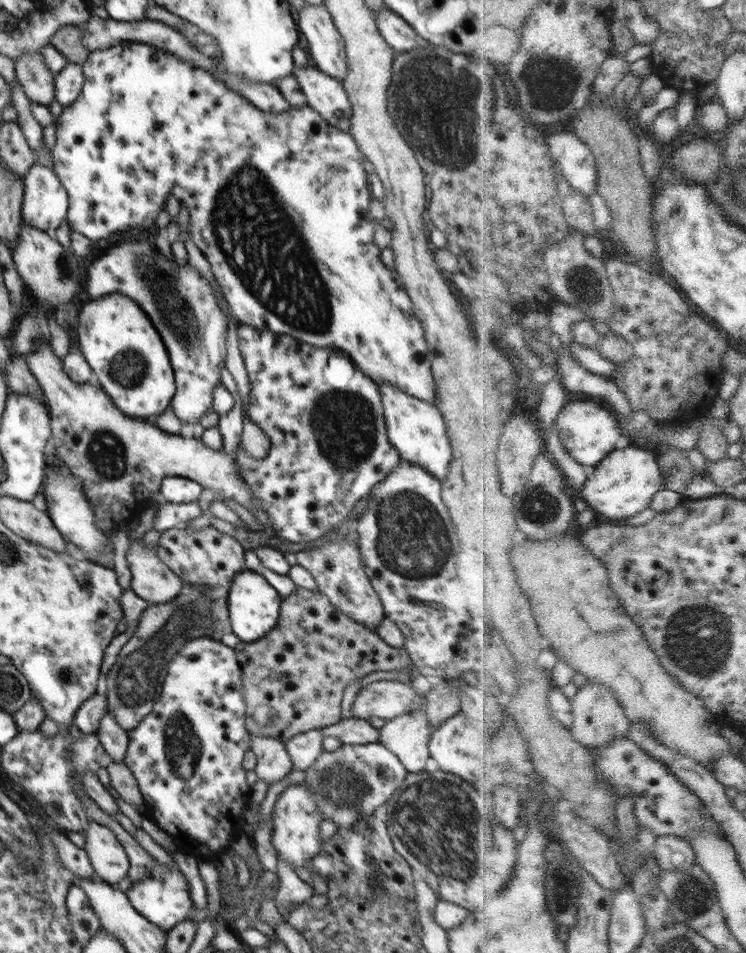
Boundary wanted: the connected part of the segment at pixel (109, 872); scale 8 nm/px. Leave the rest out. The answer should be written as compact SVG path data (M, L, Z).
M94 821L83 830L83 835L83 849L87 852L94 873L104 883L116 887L127 876L129 870L127 852L118 842L117 835L108 826Z

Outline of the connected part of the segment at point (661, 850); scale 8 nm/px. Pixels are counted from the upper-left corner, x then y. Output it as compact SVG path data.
M662 835L654 850L656 860L666 871L692 871L697 863L697 850L683 836Z

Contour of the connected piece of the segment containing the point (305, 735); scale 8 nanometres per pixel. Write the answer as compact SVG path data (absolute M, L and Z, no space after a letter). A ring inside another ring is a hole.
M321 729L309 730L293 736L285 742L287 753L295 770L307 770L324 750Z

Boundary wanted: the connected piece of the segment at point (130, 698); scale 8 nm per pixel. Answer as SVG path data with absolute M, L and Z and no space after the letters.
M184 584L174 600L164 603L164 608L168 608L168 618L148 618L148 622L139 622L133 637L117 655L116 663L107 674L107 710L127 733L134 730L153 710L160 698L169 662L186 641L206 636L218 639L223 634L232 632L229 620L220 624L223 626L222 632L213 630L208 591L209 585Z

